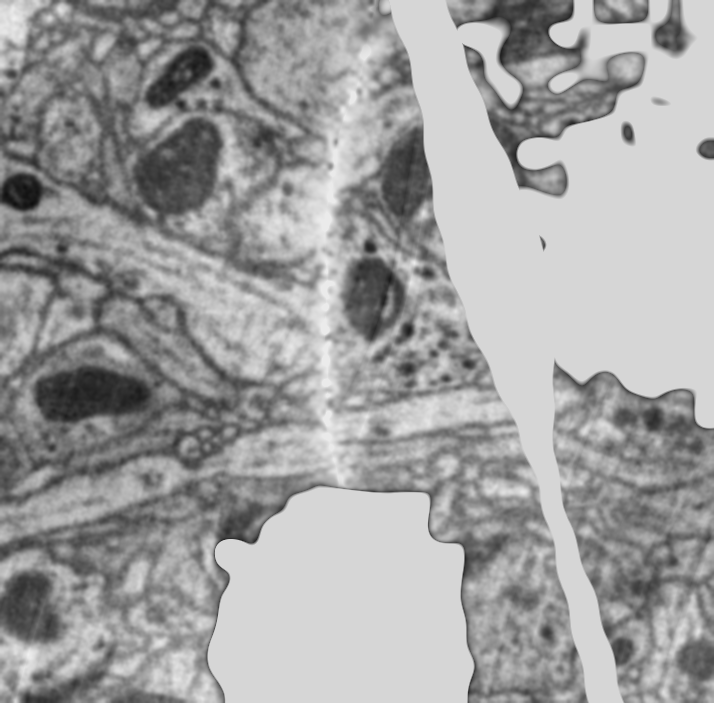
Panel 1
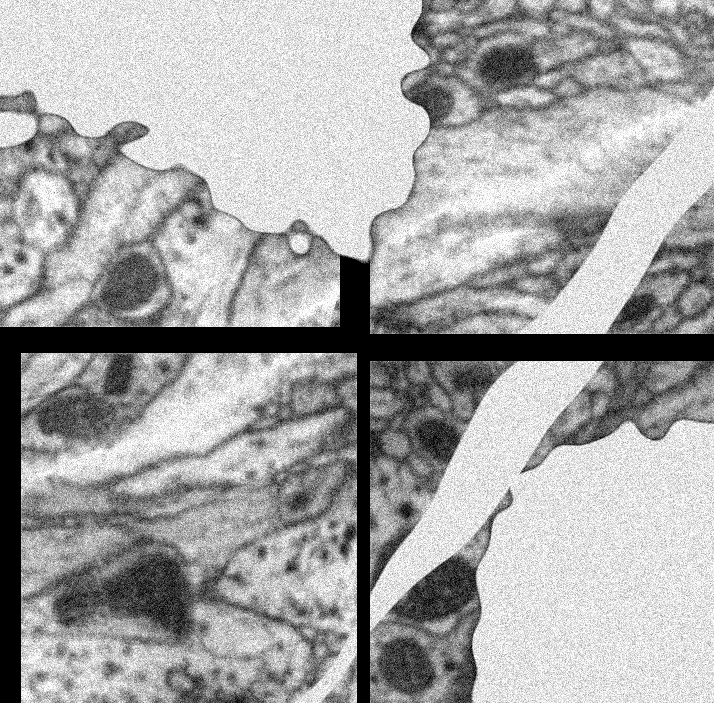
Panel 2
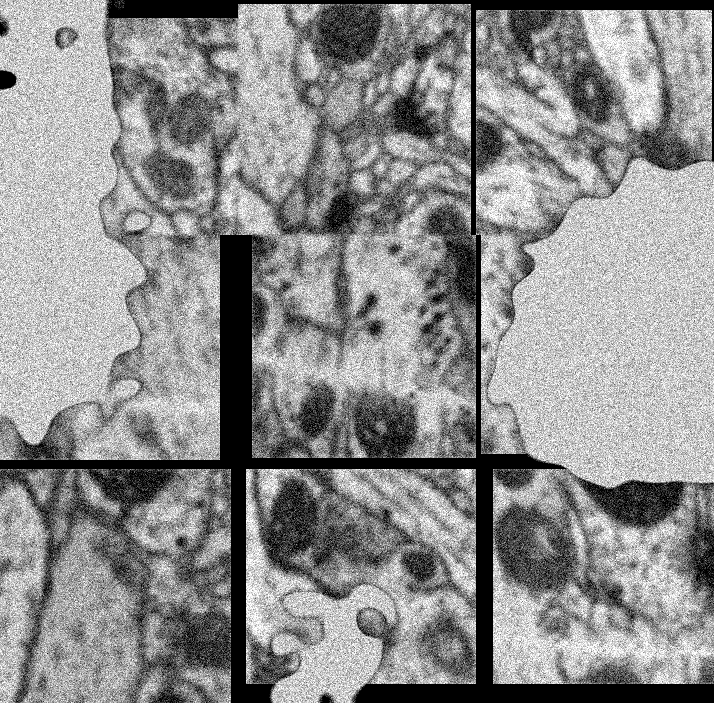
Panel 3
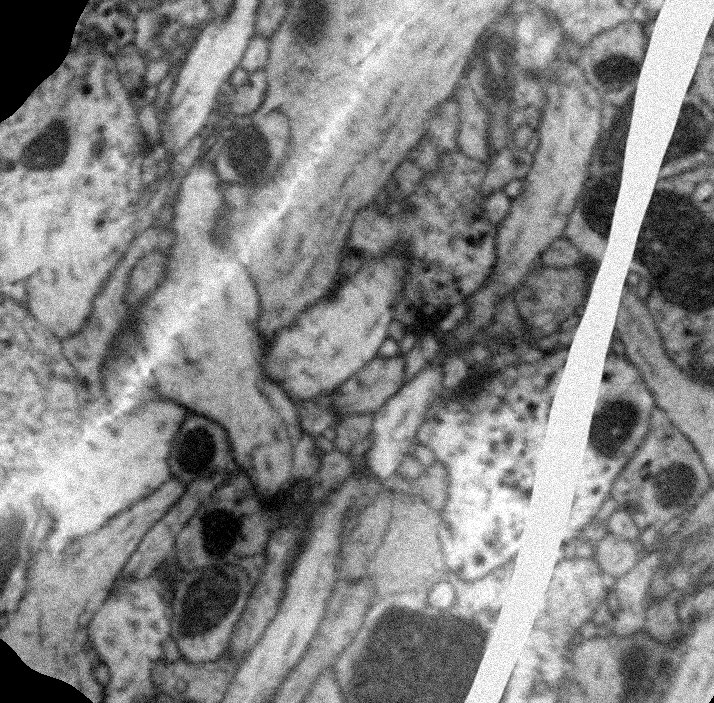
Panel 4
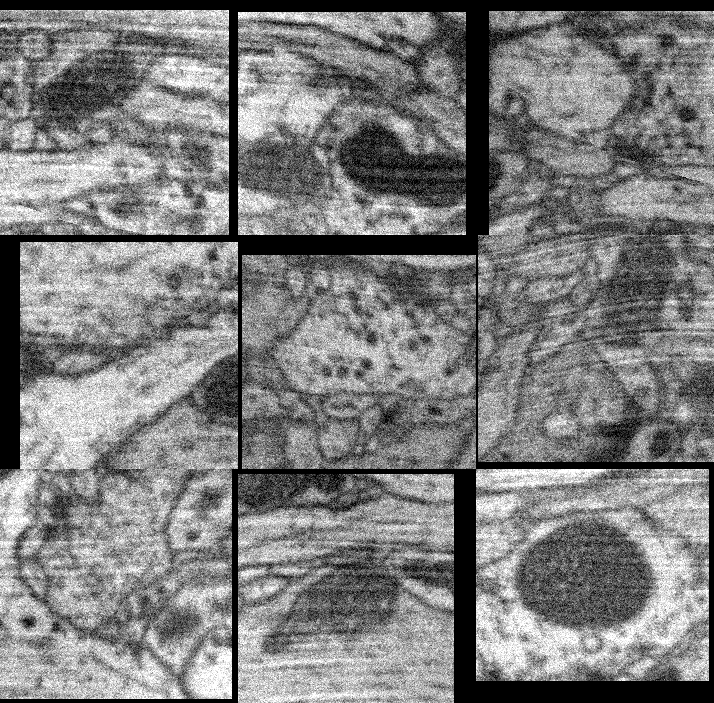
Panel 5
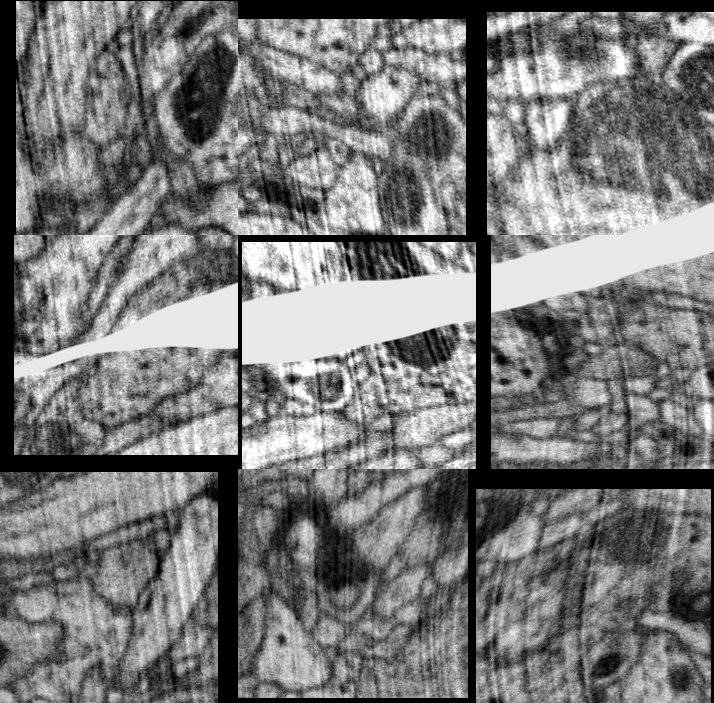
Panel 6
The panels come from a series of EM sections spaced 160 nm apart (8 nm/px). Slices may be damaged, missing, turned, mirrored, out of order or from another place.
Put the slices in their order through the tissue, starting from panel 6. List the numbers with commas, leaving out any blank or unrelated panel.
6, 1, 5, 4, 2, 3

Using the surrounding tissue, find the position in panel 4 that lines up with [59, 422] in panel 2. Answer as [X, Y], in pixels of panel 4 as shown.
[218, 599]

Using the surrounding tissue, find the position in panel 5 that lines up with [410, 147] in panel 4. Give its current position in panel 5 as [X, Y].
[7, 40]

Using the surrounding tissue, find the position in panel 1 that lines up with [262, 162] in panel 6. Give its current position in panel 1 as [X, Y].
[269, 218]

